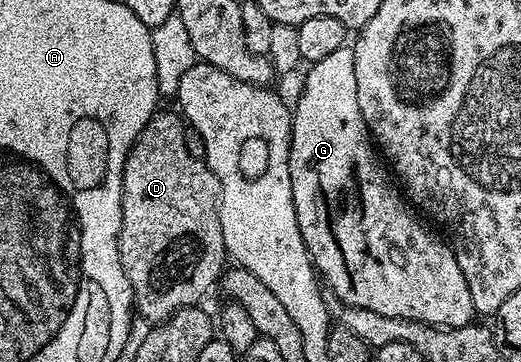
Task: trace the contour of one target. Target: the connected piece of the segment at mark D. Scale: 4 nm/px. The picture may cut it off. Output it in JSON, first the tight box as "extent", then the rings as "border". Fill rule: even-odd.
{"extent":[117,109,228,323],"border":[[[163,109],[156,110],[156,112],[150,117],[149,123],[145,123],[145,127],[141,131],[141,135],[135,140],[135,145],[129,151],[129,155],[125,159],[125,171],[123,172],[123,194],[121,195],[121,231],[119,232],[119,238],[117,239],[117,247],[119,248],[119,258],[121,259],[121,267],[125,267],[125,275],[129,279],[129,283],[131,284],[131,290],[133,291],[133,295],[135,296],[135,309],[137,310],[138,316],[143,317],[148,321],[148,323],[158,323],[161,321],[169,320],[178,309],[187,309],[191,305],[199,305],[202,302],[202,297],[206,295],[207,292],[210,291],[211,288],[216,288],[217,282],[222,278],[225,272],[225,264],[223,265],[223,261],[226,262],[228,260],[227,248],[225,247],[225,235],[221,235],[221,215],[219,214],[219,205],[223,202],[223,192],[221,191],[221,183],[217,179],[217,175],[213,175],[213,171],[211,168],[207,166],[206,160],[201,157],[194,157],[193,155],[189,155],[189,147],[185,147],[185,122],[182,116],[175,112],[171,111],[163,111]]]}

